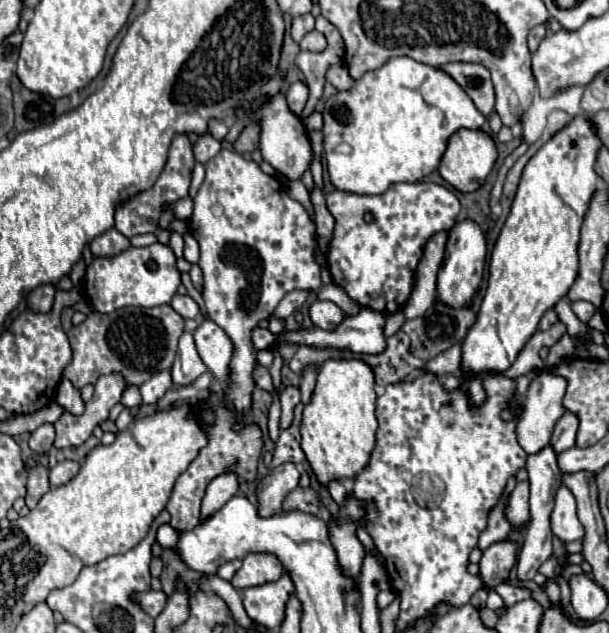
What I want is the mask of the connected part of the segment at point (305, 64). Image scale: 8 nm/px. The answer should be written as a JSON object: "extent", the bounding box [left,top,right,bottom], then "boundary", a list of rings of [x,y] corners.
{"extent":[296,17,344,121],"boundary":[[[316,17],[316,29],[320,33],[326,35],[328,39],[328,47],[322,53],[312,53],[312,55],[298,55],[296,57],[296,65],[302,69],[308,89],[310,89],[310,97],[306,101],[304,111],[300,113],[300,119],[306,121],[306,117],[314,111],[318,99],[322,97],[324,85],[326,85],[326,71],[336,65],[342,63],[342,55],[344,55],[344,41],[340,31],[324,17]]]}

